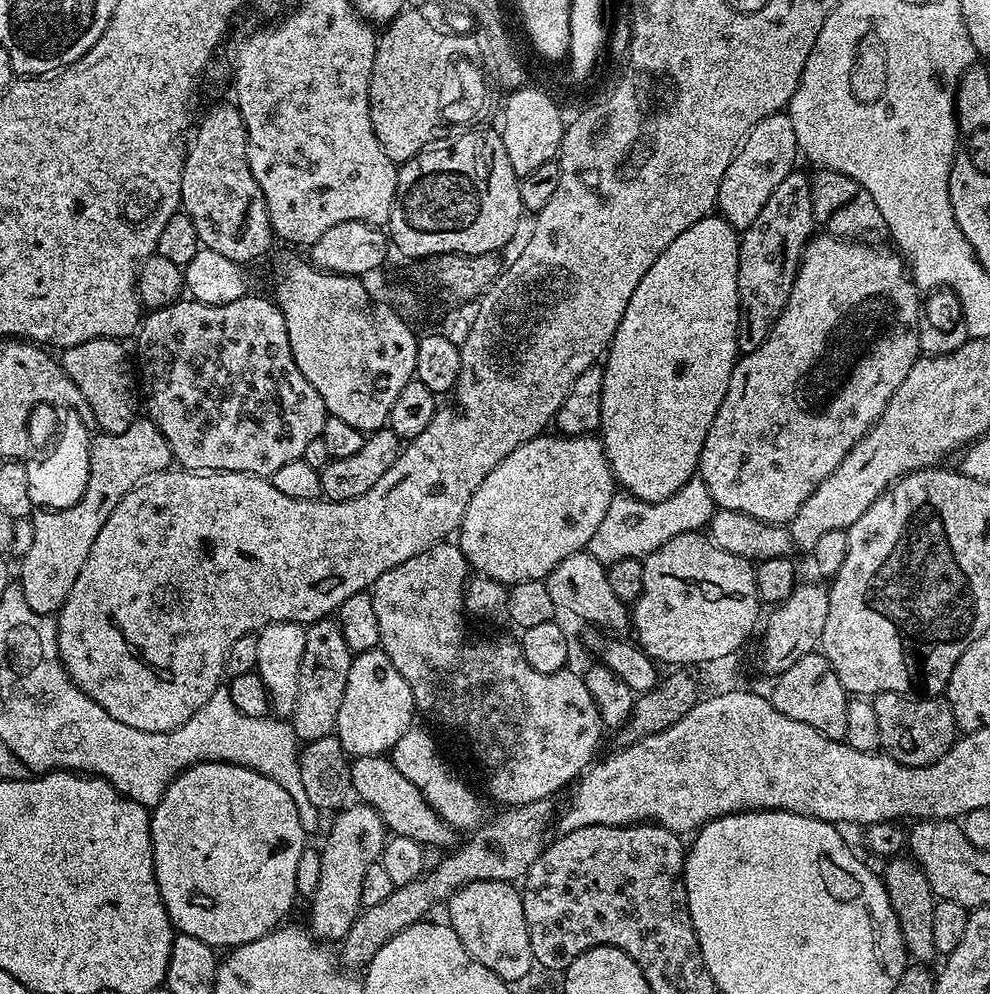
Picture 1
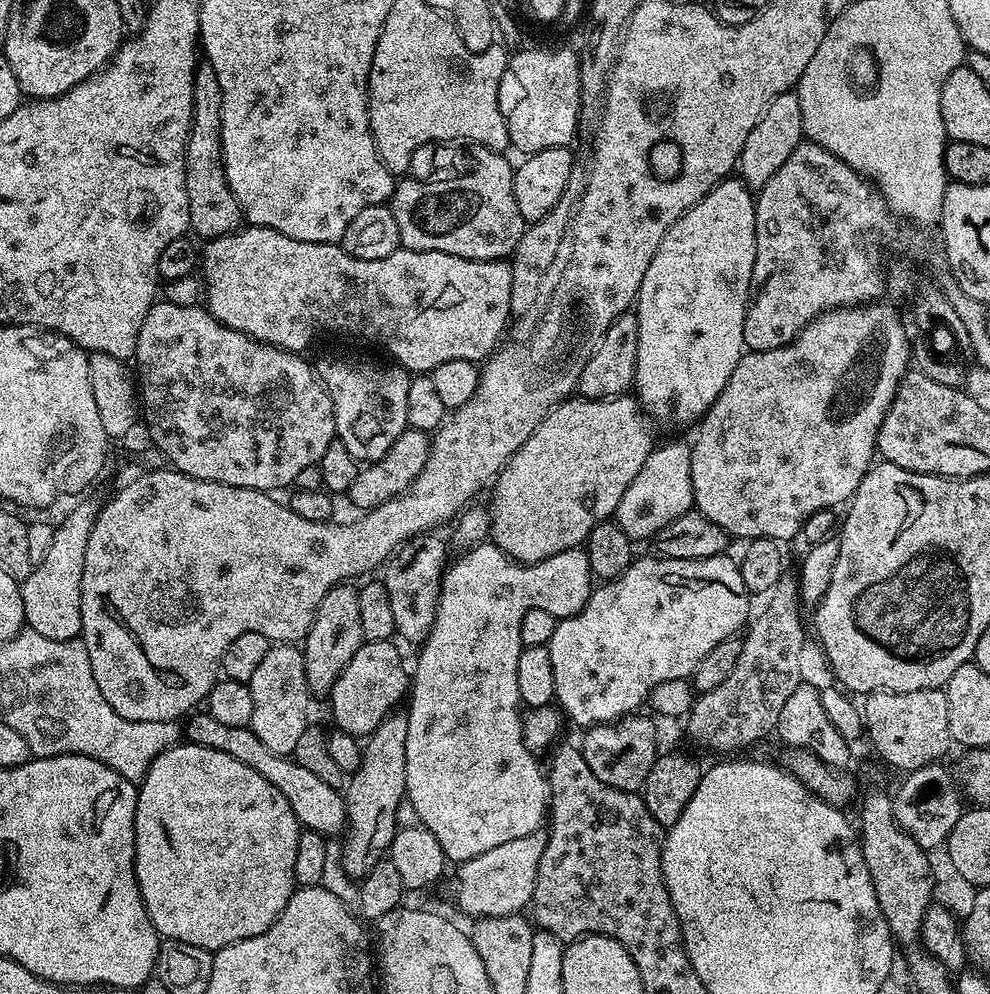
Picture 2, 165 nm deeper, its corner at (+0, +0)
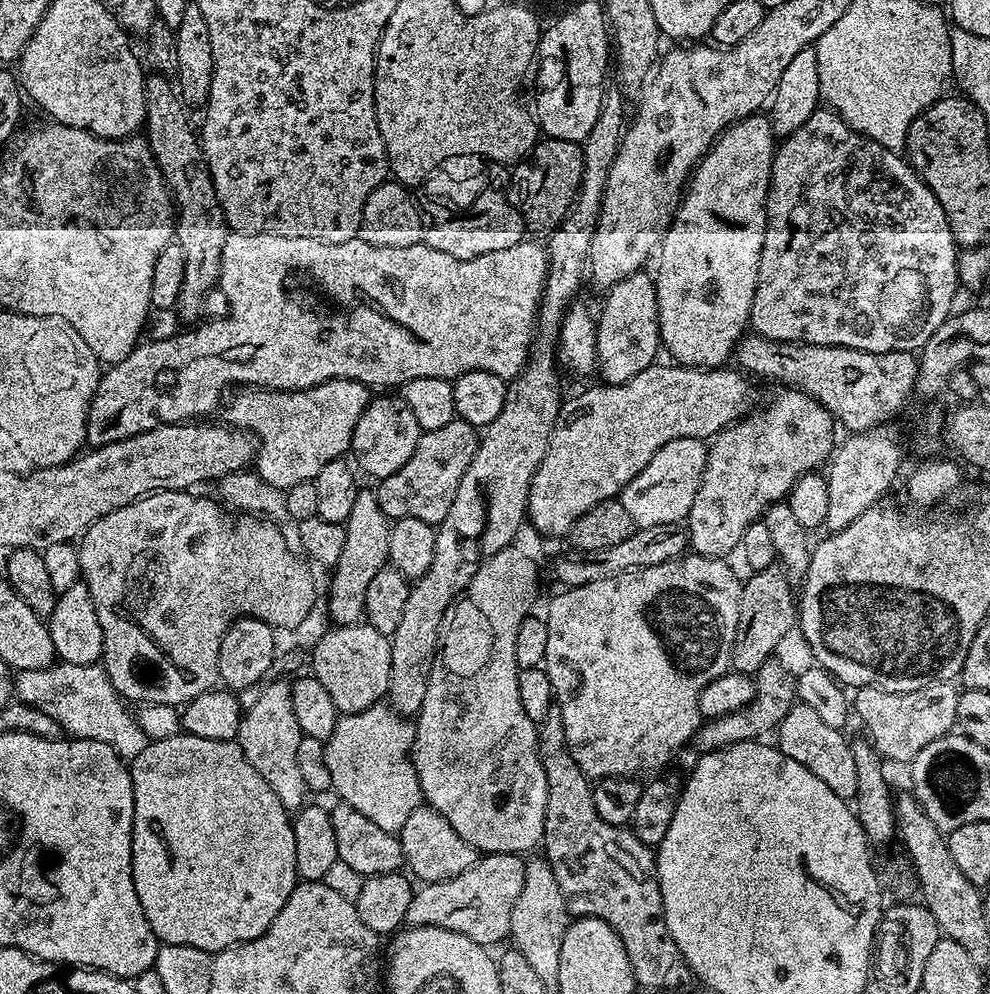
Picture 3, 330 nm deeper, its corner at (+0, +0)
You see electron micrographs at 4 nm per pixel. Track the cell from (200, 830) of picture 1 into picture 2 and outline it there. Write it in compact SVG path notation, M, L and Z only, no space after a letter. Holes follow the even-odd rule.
M187 742L173 744L162 754L158 754L158 758L154 758L144 779L139 781L136 794L136 881L150 922L163 939L190 942L190 946L202 946L213 954L219 948L242 942L242 938L254 938L262 934L280 917L282 910L286 910L286 902L290 902L292 893L298 887L294 874L294 857L298 855L301 831L302 825L294 810L290 810L290 802L286 802L282 790L278 790L278 786L270 786L270 782L266 782L266 778L258 774L258 770L246 766L246 762L230 758L230 754L222 754L206 746Z

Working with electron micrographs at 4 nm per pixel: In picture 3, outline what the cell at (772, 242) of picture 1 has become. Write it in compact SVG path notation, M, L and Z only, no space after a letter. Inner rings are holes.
M821 106L816 109L814 114L810 114L806 126L798 126L798 130L794 130L794 134L783 137L782 143L776 149L776 155L772 158L772 177L768 187L768 221L764 231L764 245L762 246L760 265L758 266L758 282L754 290L754 302L750 310L751 331L758 336L765 336L778 342L790 342L791 344L817 344L818 346L830 346L831 348L853 348L863 352L915 353L924 347L924 343L930 338L930 334L934 334L934 330L938 330L938 326L942 326L942 322L953 315L954 307L952 308L952 303L956 300L956 288L958 289L958 277L956 275L957 259L958 245L954 234L950 230L950 222L946 218L946 210L942 210L942 202L938 202L938 198L934 198L930 186L926 186L926 182L920 179L919 174L912 169L912 165L908 163L907 159L899 151L882 146L878 142L871 140L868 136L861 136L846 121L841 120L837 112L833 112L827 106Z

